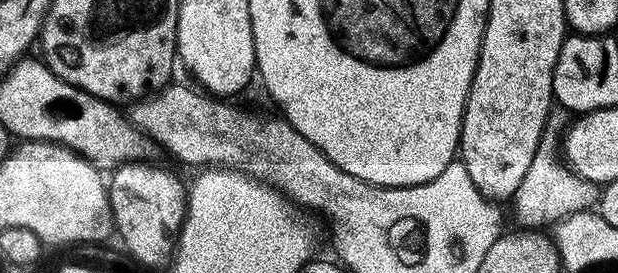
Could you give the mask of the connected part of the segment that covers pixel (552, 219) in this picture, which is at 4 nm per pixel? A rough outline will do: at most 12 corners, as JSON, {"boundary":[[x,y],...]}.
{"boundary":[[547,118],[513,197],[527,230],[594,209],[596,185],[561,159],[563,120]]}

